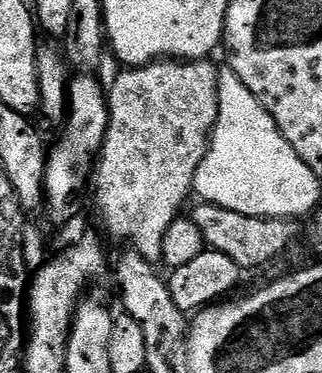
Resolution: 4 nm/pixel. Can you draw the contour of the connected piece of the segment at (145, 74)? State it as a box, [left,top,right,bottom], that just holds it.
[92,60,220,264]

